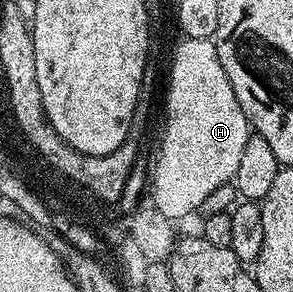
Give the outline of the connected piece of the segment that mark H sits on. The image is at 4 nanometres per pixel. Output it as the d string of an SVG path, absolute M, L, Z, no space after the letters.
M213 39L179 41L170 64L170 85L166 88L166 126L160 132L166 138L166 149L162 164L152 169L153 207L171 222L197 213L216 186L233 181L244 145L252 135L244 110L240 110L236 94L232 94L232 82L228 82L228 74L220 66Z

